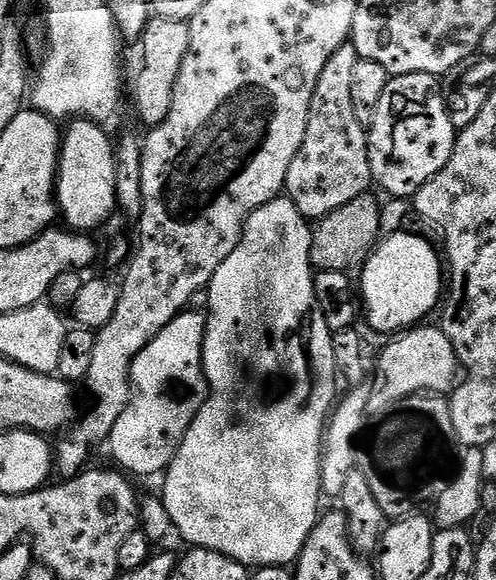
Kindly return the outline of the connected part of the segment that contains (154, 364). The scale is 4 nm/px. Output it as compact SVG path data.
M184 311L148 343L141 355L137 355L131 368L131 402L125 407L125 411L121 411L121 419L117 419L109 438L111 453L116 461L114 464L124 465L119 467L128 474L162 474L175 458L185 431L189 431L197 411L201 411L204 401L207 400L209 390L207 378L203 376L203 340L206 334L206 316L199 311Z

